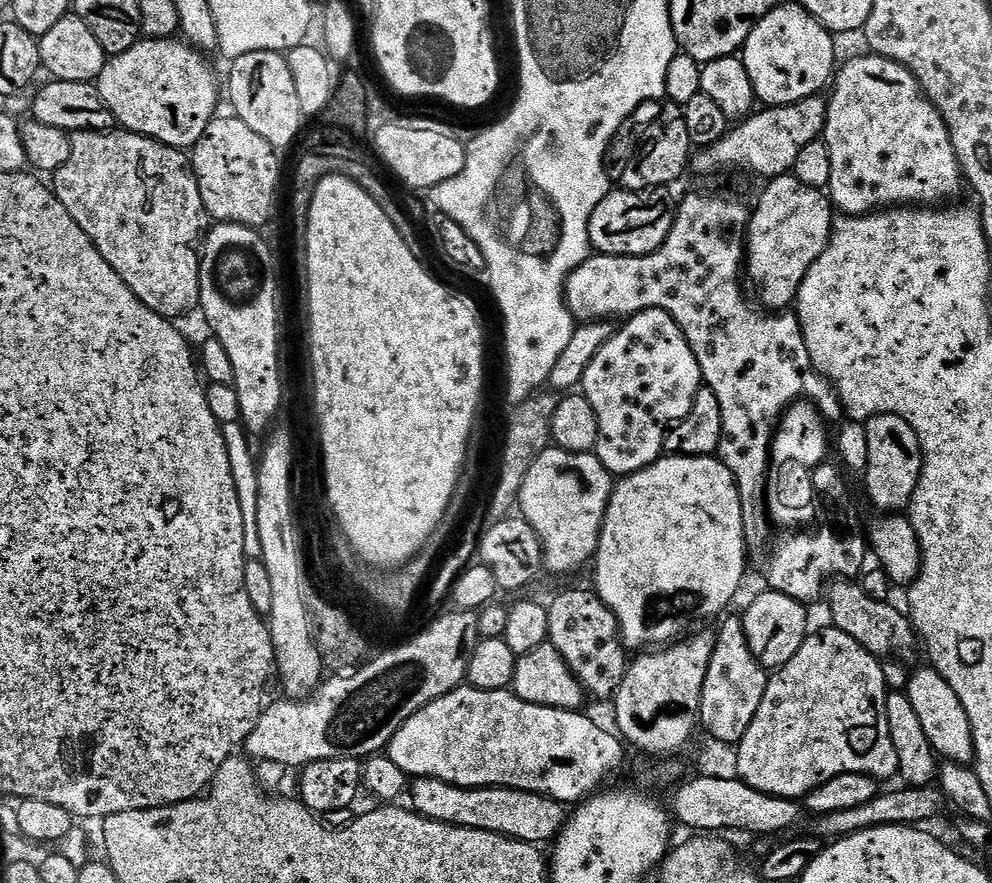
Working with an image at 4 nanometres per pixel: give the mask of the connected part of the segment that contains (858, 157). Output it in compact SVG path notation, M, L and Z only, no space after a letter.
M867 54L868 56L856 56L848 65L841 67L834 76L834 87L831 89L832 96L828 100L828 117L824 123L822 139L824 145L830 150L830 182L827 191L830 199L837 209L845 216L867 216L870 212L879 212L889 208L901 206L940 206L945 202L952 202L962 188L962 173L960 163L956 157L956 151L952 145L952 139L948 133L948 127L944 119L938 114L936 107L928 101L920 84L914 78L914 74L908 68L903 68L898 62L894 62L885 56Z

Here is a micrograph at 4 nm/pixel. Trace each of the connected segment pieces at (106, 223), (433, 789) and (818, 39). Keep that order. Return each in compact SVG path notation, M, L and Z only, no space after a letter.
M85 130L77 132L71 137L72 149L70 158L64 165L55 172L54 191L62 206L78 222L78 226L92 239L92 245L99 250L102 258L110 262L110 266L130 286L130 290L141 300L150 310L154 310L158 315L165 318L177 318L184 316L193 307L194 309L200 302L200 258L201 253L198 251L198 245L206 232L206 213L200 187L196 181L196 173L192 170L192 161L181 149L171 148L165 144L159 144L157 140L152 140L148 136L140 136L137 132L127 130L115 130L116 132Z
M418 776L411 781L411 792L411 807L427 820L496 832L537 846L543 845L543 840L555 841L566 819L566 808L560 801L533 792L519 792L517 788L459 788L438 778Z
M780 3L773 12L766 14L757 22L742 49L742 59L753 84L755 99L764 106L779 106L821 95L825 91L823 88L829 87L838 68L836 44L832 40L835 40L833 33L823 28L799 3Z

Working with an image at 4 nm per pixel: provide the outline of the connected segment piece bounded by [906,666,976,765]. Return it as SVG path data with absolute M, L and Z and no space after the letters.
M931 666L913 671L908 678L906 694L910 698L910 706L918 714L922 722L922 730L926 730L926 738L930 738L930 746L936 751L937 757L953 764L971 765L976 758L974 738L970 718L966 718L966 706L958 702L958 694L954 694L950 682L942 678Z

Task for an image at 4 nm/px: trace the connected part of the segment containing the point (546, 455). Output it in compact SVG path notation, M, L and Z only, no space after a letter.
M549 446L530 466L518 503L519 515L538 534L540 548L544 551L543 567L558 575L574 572L584 563L591 561L596 554L600 541L600 531L604 525L604 515L612 497L614 477L602 466L602 462L592 452L567 452L555 446Z

